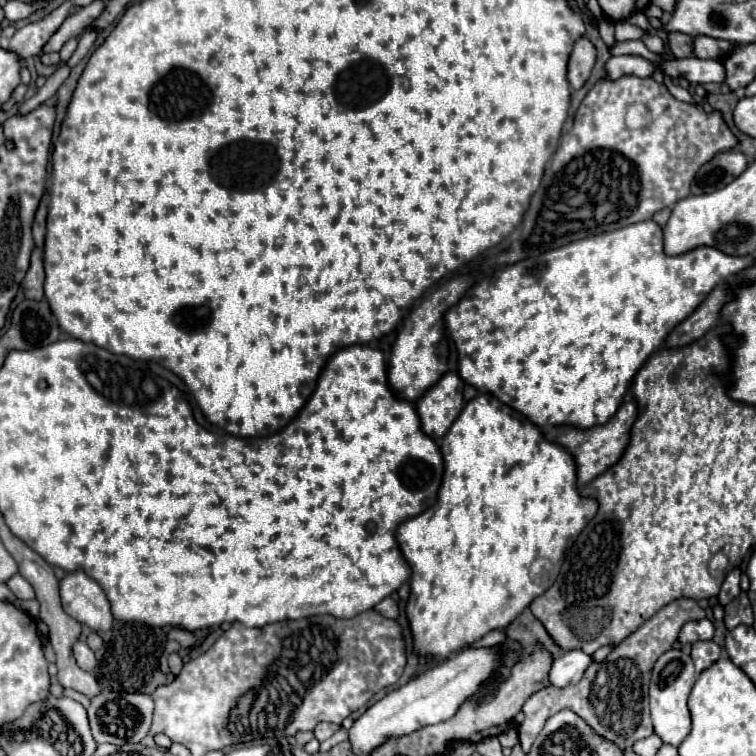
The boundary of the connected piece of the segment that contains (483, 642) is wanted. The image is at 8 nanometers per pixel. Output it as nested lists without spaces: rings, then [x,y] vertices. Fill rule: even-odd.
[[[494,630],[488,633],[484,638],[480,639],[478,642],[471,644],[471,648],[481,648],[488,647],[497,644],[501,644],[506,639],[506,633],[502,630]]]

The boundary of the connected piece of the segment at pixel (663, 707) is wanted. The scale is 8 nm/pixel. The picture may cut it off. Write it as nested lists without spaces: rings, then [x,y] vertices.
[[[684,650],[664,652],[652,668],[652,680],[650,680],[652,724],[664,744],[680,746],[680,742],[690,734],[690,712],[686,706],[686,700],[688,700],[688,694],[690,694],[696,678],[698,678],[698,674],[694,672],[692,658]]]

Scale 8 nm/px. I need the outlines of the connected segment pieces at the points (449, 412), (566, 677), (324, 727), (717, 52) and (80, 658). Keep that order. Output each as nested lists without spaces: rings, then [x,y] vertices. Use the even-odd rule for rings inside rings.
[[[448,372],[422,398],[418,398],[416,412],[426,436],[442,438],[448,432],[452,422],[458,418],[458,412],[464,408],[462,390],[464,382],[458,374]]]
[[[570,650],[566,652],[562,658],[556,658],[552,662],[552,668],[548,672],[548,680],[550,686],[556,688],[566,688],[570,684],[578,684],[578,680],[582,678],[582,672],[592,664],[592,658],[584,652],[578,650]]]
[[[320,722],[318,726],[316,726],[316,730],[314,730],[314,736],[322,742],[322,740],[326,740],[326,738],[330,738],[334,732],[338,732],[340,730],[340,726],[338,724],[332,724],[332,722]]]
[[[696,36],[692,54],[696,58],[722,58],[726,52],[730,52],[732,44],[728,40],[716,40],[710,36]]]
[[[78,640],[78,642],[74,644],[74,658],[76,658],[78,666],[80,666],[82,670],[86,670],[86,672],[92,672],[92,670],[96,668],[94,652],[92,652],[82,640]]]

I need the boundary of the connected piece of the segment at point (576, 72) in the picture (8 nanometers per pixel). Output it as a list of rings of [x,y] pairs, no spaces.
[[[580,38],[574,44],[574,50],[570,54],[570,62],[568,62],[568,82],[574,90],[580,90],[584,86],[584,82],[588,80],[592,66],[596,62],[596,48],[590,40]]]

